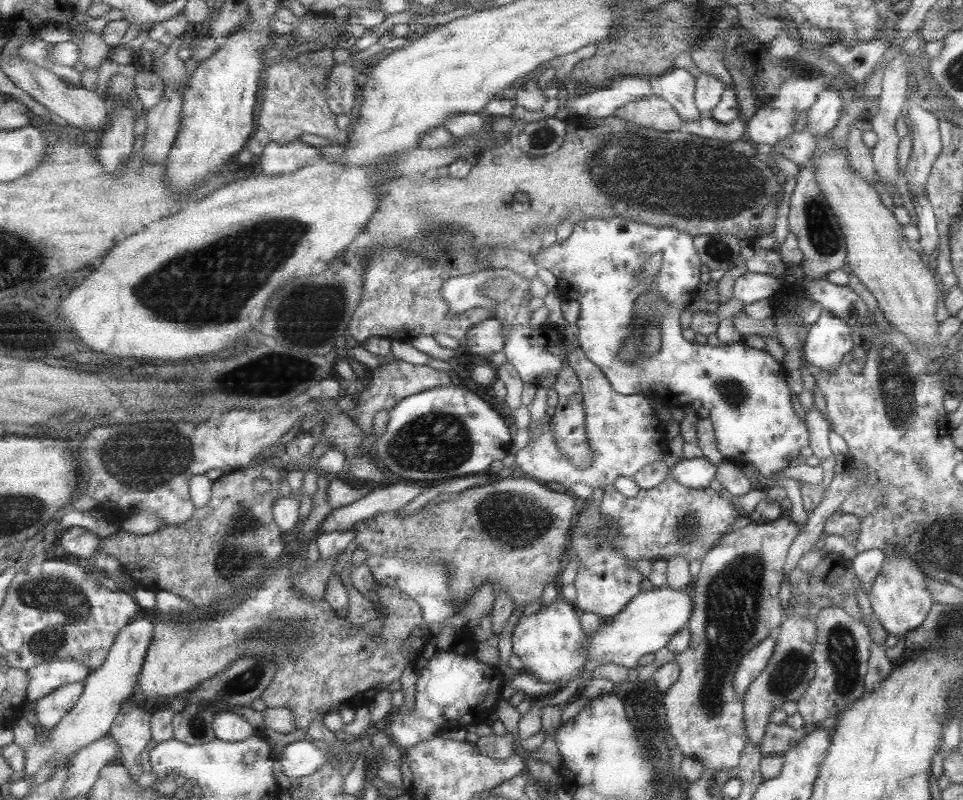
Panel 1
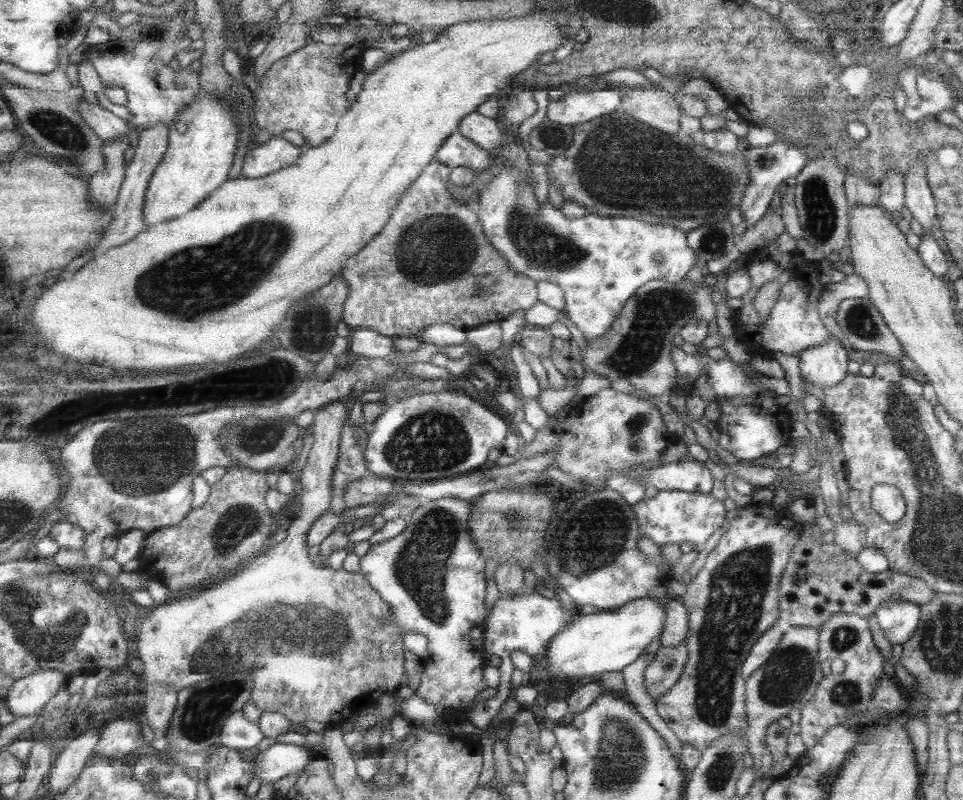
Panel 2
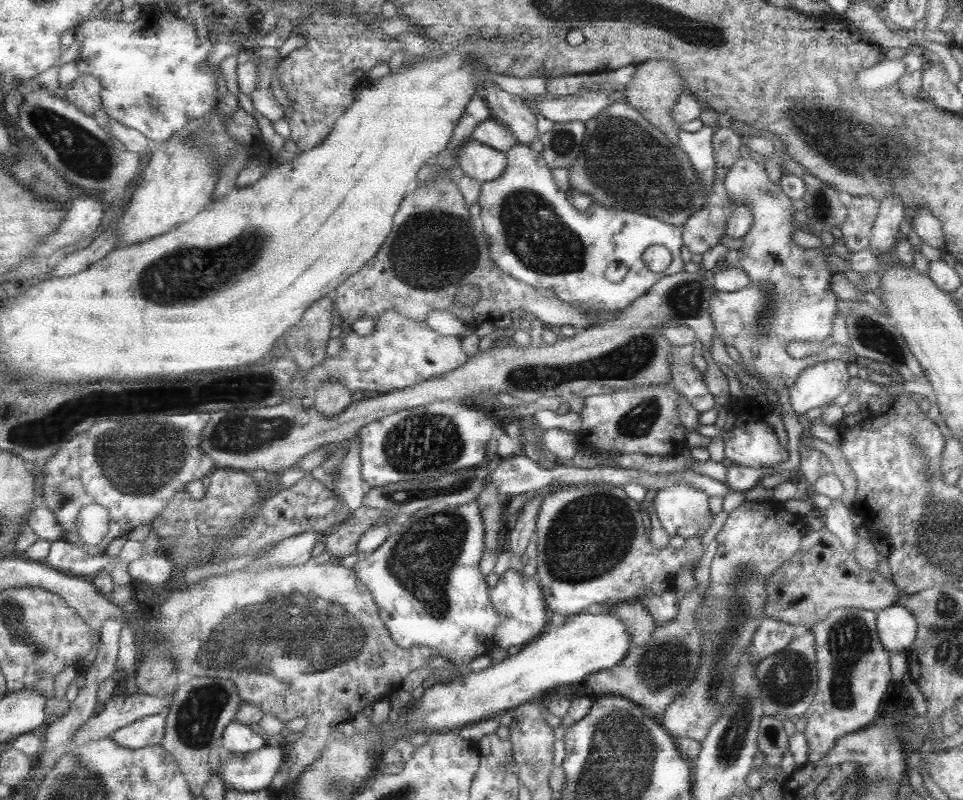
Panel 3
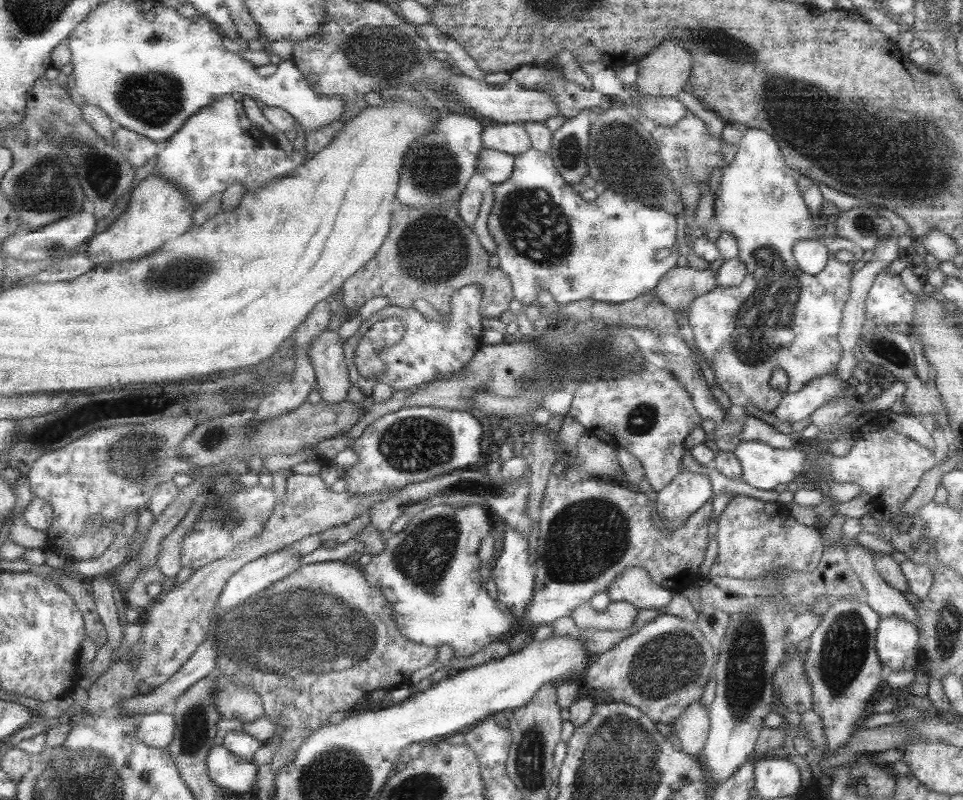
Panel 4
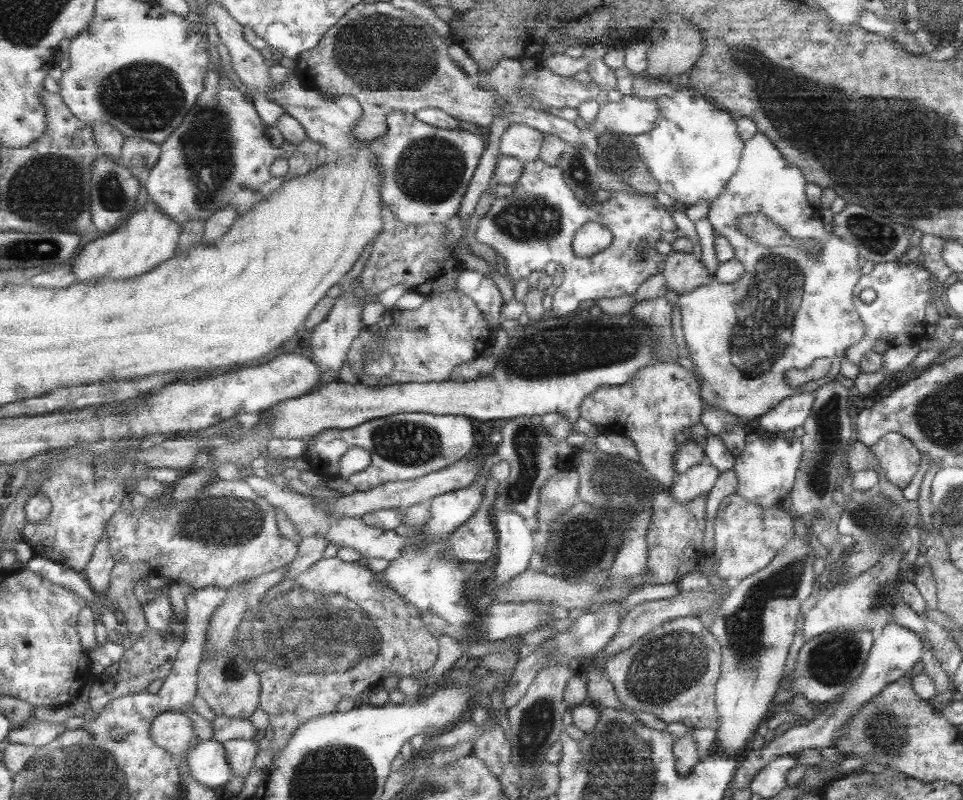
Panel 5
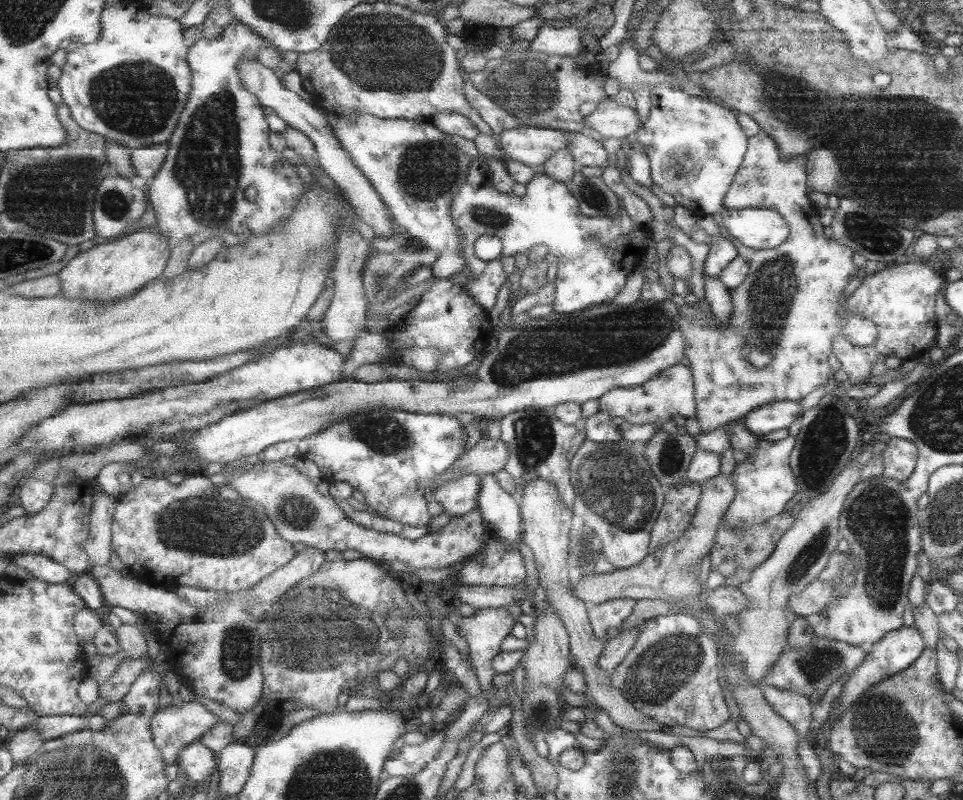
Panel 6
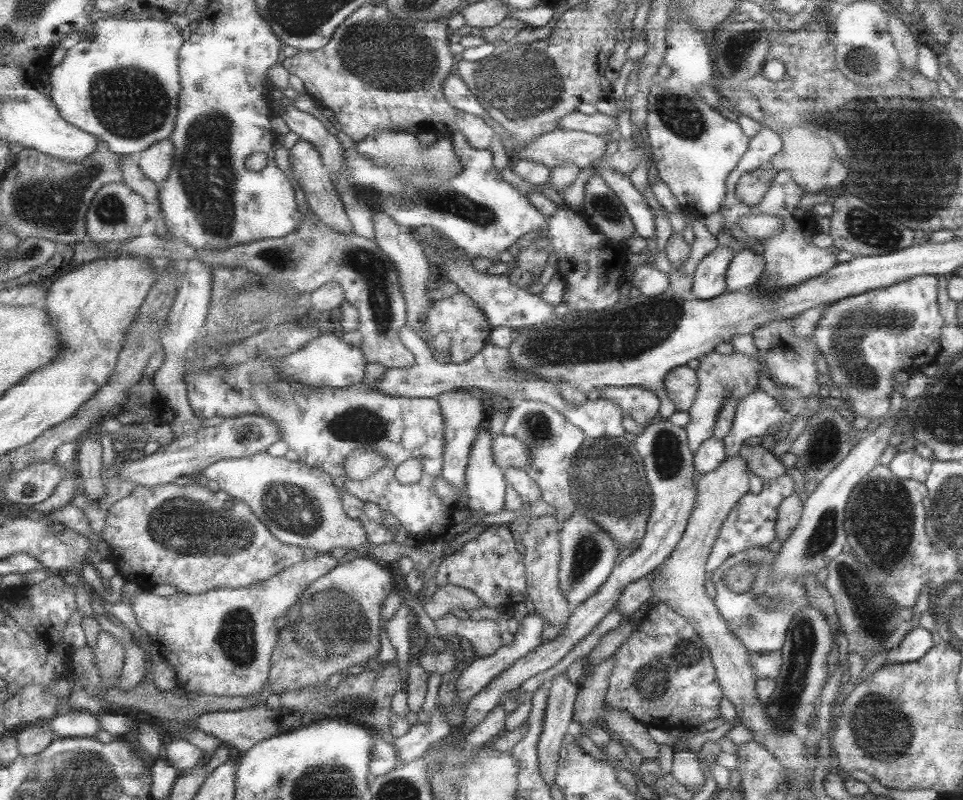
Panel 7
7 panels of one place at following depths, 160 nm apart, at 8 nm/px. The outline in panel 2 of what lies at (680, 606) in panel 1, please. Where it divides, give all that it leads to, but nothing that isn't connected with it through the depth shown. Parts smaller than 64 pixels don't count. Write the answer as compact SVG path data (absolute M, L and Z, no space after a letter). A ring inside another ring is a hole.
M649 596L630 602L616 611L603 611L589 615L577 612L573 622L550 642L546 660L532 663L532 670L529 674L524 675L523 684L536 684L539 679L544 682L544 680L561 681L573 677L598 678L605 672L622 672L626 666L633 664L648 646L660 640L666 625L667 609L665 600Z

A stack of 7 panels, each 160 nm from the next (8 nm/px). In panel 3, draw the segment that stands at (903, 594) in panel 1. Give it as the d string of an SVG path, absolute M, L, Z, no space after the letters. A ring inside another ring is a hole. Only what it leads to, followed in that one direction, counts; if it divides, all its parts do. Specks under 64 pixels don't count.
M900 604L878 610L875 624L879 642L889 654L906 654L916 633L916 620L909 610Z

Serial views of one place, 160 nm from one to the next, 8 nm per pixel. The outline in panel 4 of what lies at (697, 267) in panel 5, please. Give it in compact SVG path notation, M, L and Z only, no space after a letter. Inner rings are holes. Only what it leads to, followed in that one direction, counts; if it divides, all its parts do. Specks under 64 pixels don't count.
M690 265L684 267L672 268L661 280L660 284L654 289L655 296L671 310L682 314L687 318L688 308L693 301L704 294L715 291L718 286L717 273L709 268L701 269L693 268Z

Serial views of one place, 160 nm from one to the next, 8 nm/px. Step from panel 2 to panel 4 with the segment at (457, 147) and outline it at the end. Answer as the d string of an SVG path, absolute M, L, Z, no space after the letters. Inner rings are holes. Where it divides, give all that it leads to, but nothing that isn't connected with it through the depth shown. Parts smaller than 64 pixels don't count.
M483 148L480 152L478 172L493 186L502 183L513 174L515 157L506 152Z

